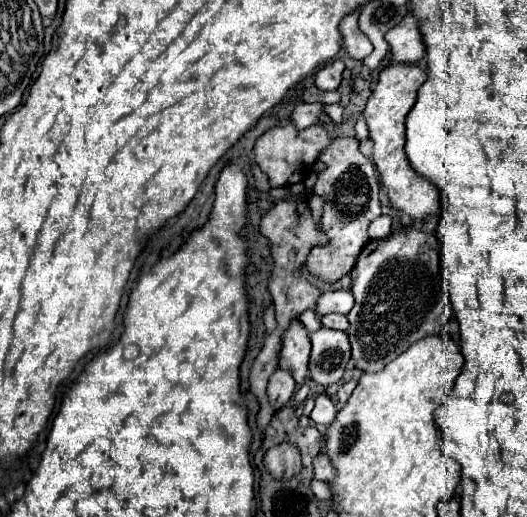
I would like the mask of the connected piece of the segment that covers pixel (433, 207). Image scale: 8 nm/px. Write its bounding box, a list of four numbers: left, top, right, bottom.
[364,64,440,222]

